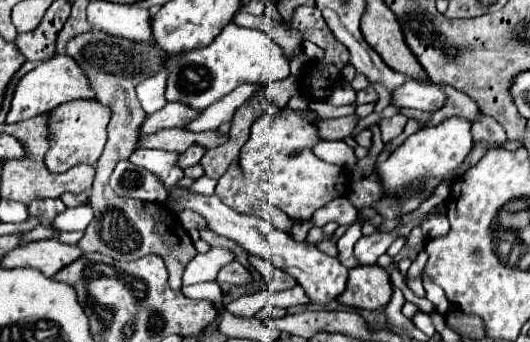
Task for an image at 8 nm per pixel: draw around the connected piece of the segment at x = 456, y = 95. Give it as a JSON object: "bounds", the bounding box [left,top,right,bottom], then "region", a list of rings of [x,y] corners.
{"bounds":[429,85,479,125],"region":[[[441,85],[447,93],[447,105],[443,109],[439,109],[439,113],[431,113],[433,119],[429,121],[429,125],[437,125],[443,123],[449,117],[465,117],[469,121],[477,121],[479,119],[479,107],[477,103],[467,97],[465,93],[449,87],[449,85]]]}

